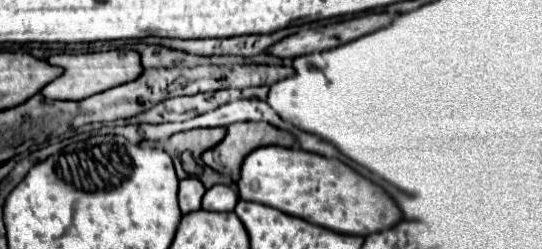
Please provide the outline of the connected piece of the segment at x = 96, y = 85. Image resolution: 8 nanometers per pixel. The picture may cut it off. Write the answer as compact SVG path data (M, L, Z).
M114 49L106 53L82 53L82 55L62 53L62 55L52 55L48 63L64 67L64 73L42 89L42 95L48 99L74 99L74 101L86 99L116 85L134 81L134 77L138 77L144 71L138 53L132 49Z

